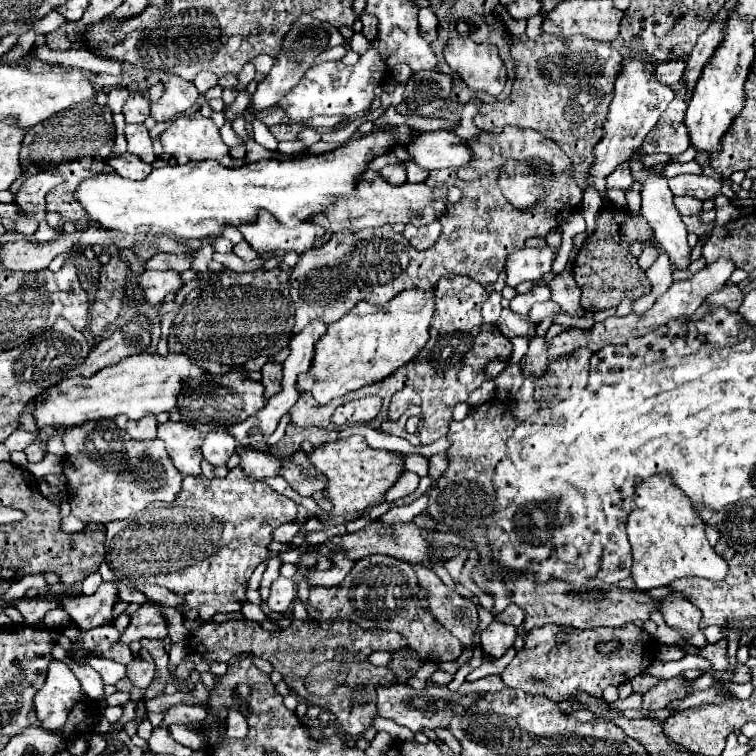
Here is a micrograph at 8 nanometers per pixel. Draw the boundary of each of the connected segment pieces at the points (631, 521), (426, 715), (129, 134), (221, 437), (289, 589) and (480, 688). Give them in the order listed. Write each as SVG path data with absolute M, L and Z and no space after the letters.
M669 472L651 476L635 488L635 512L627 518L627 536L633 550L633 570L637 590L669 586L675 578L703 576L723 580L727 562L711 548L705 538L705 524L695 512L689 496L673 482Z
M389 684L377 688L377 714L389 720L395 720L401 726L407 726L413 732L419 732L419 728L447 728L453 716L463 714L465 708L469 708L477 700L477 694L459 696L457 692L449 692L447 686L427 686L423 690L415 690L405 684Z
M127 124L125 138L127 138L127 152L139 156L143 162L149 162L149 164L155 160L151 138L145 124Z
M209 432L203 438L203 458L213 466L225 466L233 456L237 440L229 432Z
M277 578L273 584L271 584L271 594L269 594L269 600L267 600L267 606L273 610L273 612L279 612L279 614L285 614L285 610L281 608L289 608L295 600L295 594L297 594L297 586L293 580L287 580L287 578Z
M489 675L481 678L475 682L465 681L457 690L460 695L466 695L469 693L493 693L502 689L501 676L499 675Z

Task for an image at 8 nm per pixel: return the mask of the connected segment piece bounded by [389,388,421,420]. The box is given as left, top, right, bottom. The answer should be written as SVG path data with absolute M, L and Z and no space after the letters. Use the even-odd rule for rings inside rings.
M403 388L391 398L391 408L389 408L389 418L399 418L409 406L421 405L421 398L413 388Z

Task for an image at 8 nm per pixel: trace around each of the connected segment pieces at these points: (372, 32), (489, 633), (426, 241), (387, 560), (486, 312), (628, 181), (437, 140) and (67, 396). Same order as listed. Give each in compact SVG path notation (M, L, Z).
M363 16L361 18L361 22L363 22L363 36L367 38L367 40L373 40L375 36L377 36L377 24L375 24L375 18L373 16Z
M493 620L485 630L481 630L481 648L495 658L501 658L515 642L517 628L511 624L503 624Z
M431 222L429 226L419 226L419 228L415 228L413 224L405 224L405 230L403 230L403 236L411 242L415 250L429 248L431 244L435 244L439 234L441 234L439 222Z
M367 556L359 560L349 576L333 588L311 588L307 612L311 620L351 620L365 628L395 630L407 638L409 648L423 662L447 662L463 654L465 646L427 610L419 600L419 582L411 564L401 562L393 556Z
M491 292L489 298L483 302L483 322L495 324L499 320L499 314L501 314L501 294Z
M627 162L619 164L619 168L607 176L607 190L613 190L613 188L619 188L619 190L627 190L631 184L633 184L633 176L631 172L627 170Z
M447 130L425 132L413 144L407 144L405 148L411 160L427 170L459 166L471 160L471 152L467 144Z
M141 354L129 356L115 366L107 366L93 376L73 376L65 378L59 384L43 390L33 406L33 418L37 420L37 428L55 426L55 428L69 428L79 426L89 420L101 418L117 418L125 414L131 420L139 420L149 414L169 412L175 408L177 394L181 390L181 380L185 376L201 376L199 370L191 360L183 354L169 354L167 358Z

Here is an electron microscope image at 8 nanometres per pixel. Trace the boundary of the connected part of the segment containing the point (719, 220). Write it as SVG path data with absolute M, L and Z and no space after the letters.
M718 194L713 199L717 208L717 215L714 220L717 226L724 226L727 222L739 218L740 214L736 208L731 205L731 201L724 194Z

